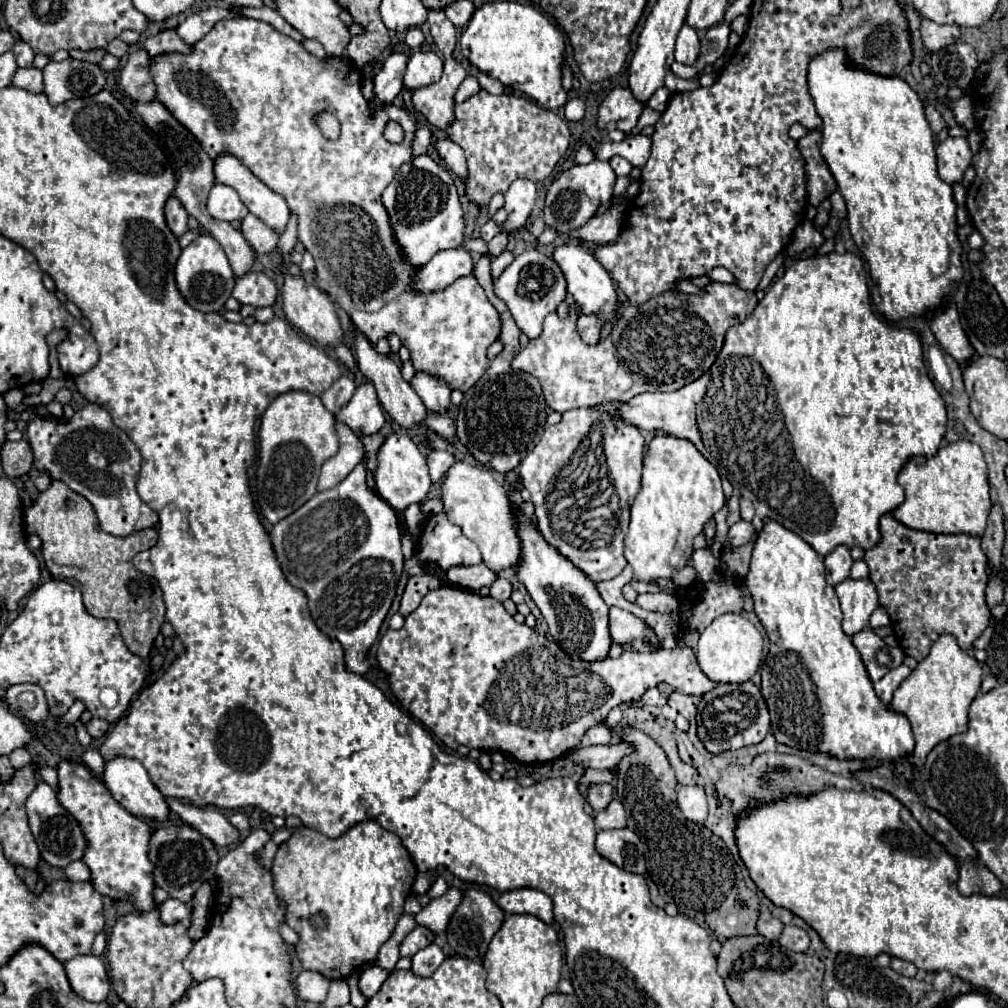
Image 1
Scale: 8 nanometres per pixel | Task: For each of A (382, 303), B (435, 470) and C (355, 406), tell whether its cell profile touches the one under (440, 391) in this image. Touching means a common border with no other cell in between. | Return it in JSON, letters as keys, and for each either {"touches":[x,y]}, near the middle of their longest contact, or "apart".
{"A":{"touches":[436,378]},"B":"apart","C":"apart"}

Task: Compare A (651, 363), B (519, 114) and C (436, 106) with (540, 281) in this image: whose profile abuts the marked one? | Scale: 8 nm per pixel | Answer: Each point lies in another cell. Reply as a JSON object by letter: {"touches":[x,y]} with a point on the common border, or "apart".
{"A":{"touches":[541,325]},"B":"apart","C":"apart"}

